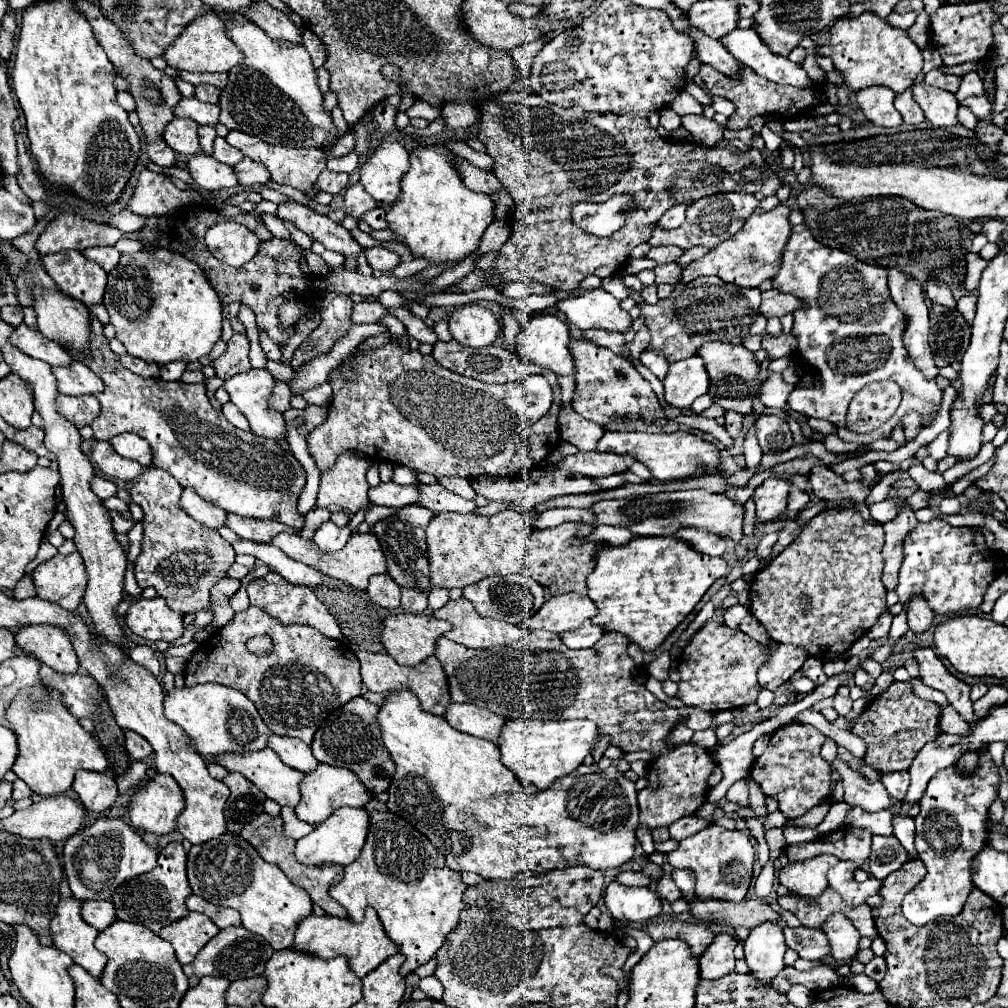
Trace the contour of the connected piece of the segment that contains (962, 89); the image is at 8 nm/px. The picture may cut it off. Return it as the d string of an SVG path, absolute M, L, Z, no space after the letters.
M965 74L961 78L959 90L955 92L959 102L963 102L969 96L981 96L981 94L985 94L985 88L983 88L983 80L981 80L979 74Z

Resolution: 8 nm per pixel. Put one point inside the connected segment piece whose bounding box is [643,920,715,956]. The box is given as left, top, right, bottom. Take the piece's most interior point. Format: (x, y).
(697, 935)

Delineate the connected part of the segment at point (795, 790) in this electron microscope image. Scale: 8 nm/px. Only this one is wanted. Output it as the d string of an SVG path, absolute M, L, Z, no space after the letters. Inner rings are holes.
M791 722L775 730L767 750L753 762L749 776L761 786L765 796L777 798L785 818L797 818L831 798L831 768L821 758L825 736L813 726Z

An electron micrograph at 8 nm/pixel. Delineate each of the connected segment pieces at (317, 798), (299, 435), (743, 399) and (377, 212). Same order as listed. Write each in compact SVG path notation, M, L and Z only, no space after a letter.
M319 764L315 772L307 774L305 782L301 784L301 802L295 808L295 814L299 820L309 824L321 824L325 822L335 810L343 806L363 808L371 800L371 792L363 786L363 782L347 768L333 768L327 764Z
M307 406L305 410L287 410L283 416L285 416L285 424L289 428L289 436L287 436L289 448L307 472L307 484L301 492L301 496L305 496L305 500L299 500L299 504L297 504L299 512L305 516L315 506L315 498L317 498L317 490L319 490L319 476L321 476L319 468L315 466L313 456L309 454L307 436L315 426L319 426L327 418L327 410L323 406Z
M707 342L697 350L697 356L705 360L707 372L709 372L709 396L715 404L719 404L725 412L737 412L737 414L753 414L753 400L759 398L759 372L761 364L755 360L755 354L743 346L733 346L725 342Z
M373 208L373 210L365 212L363 220L365 220L373 230L385 230L385 228L389 228L389 222L387 222L385 216L387 216L387 212L385 212L383 208Z

